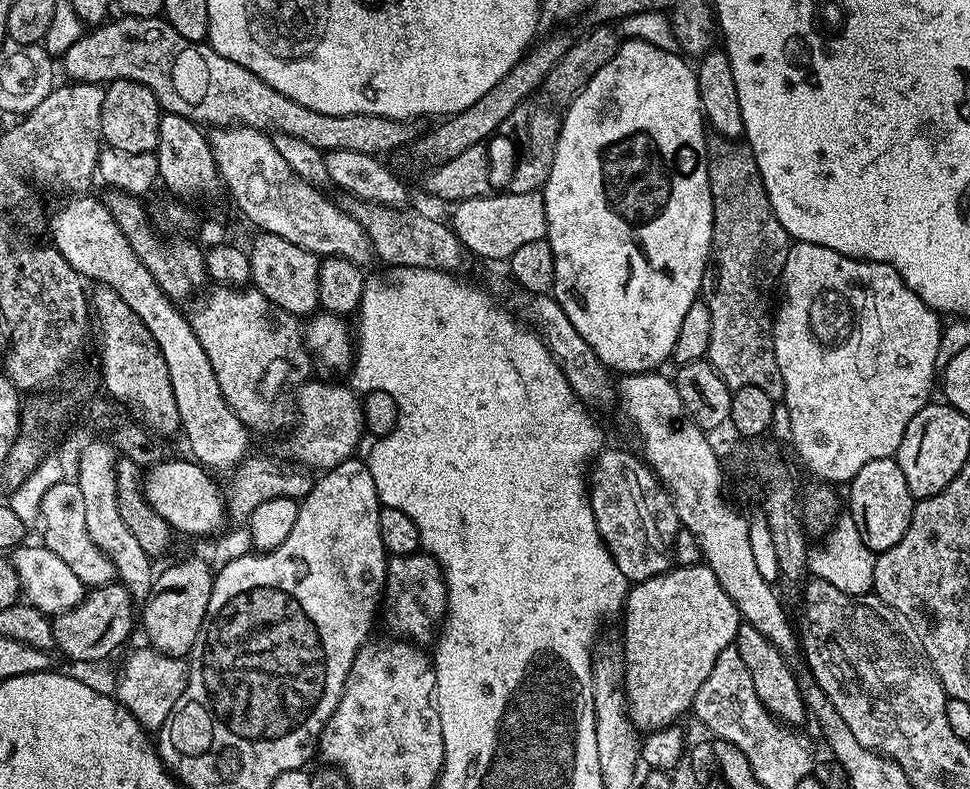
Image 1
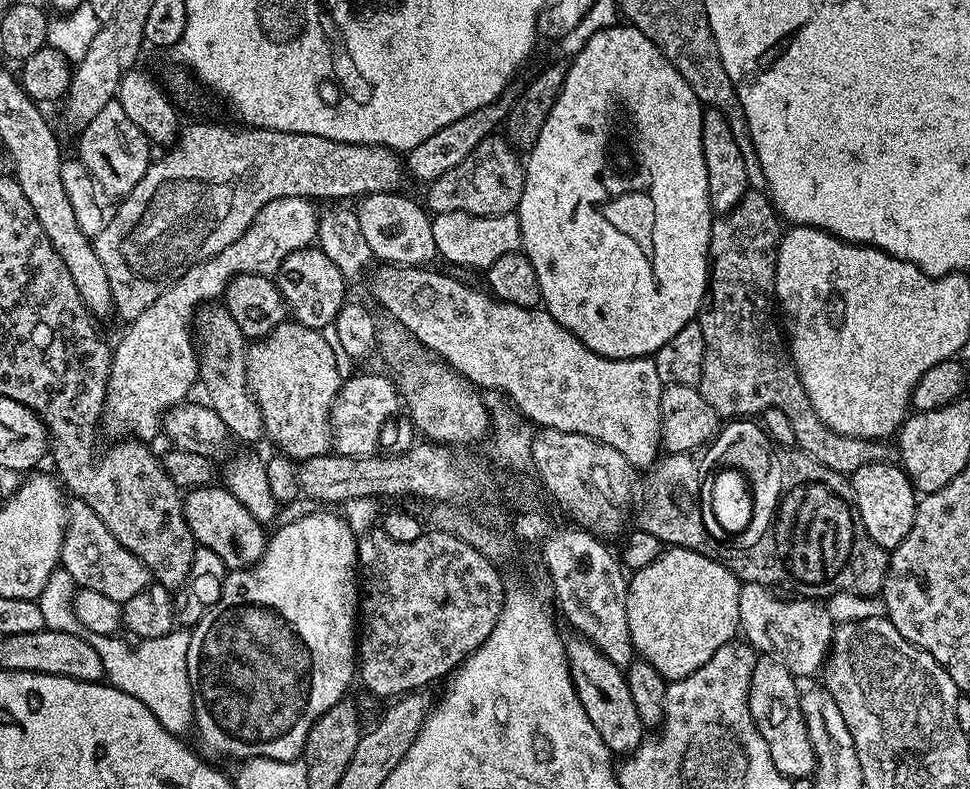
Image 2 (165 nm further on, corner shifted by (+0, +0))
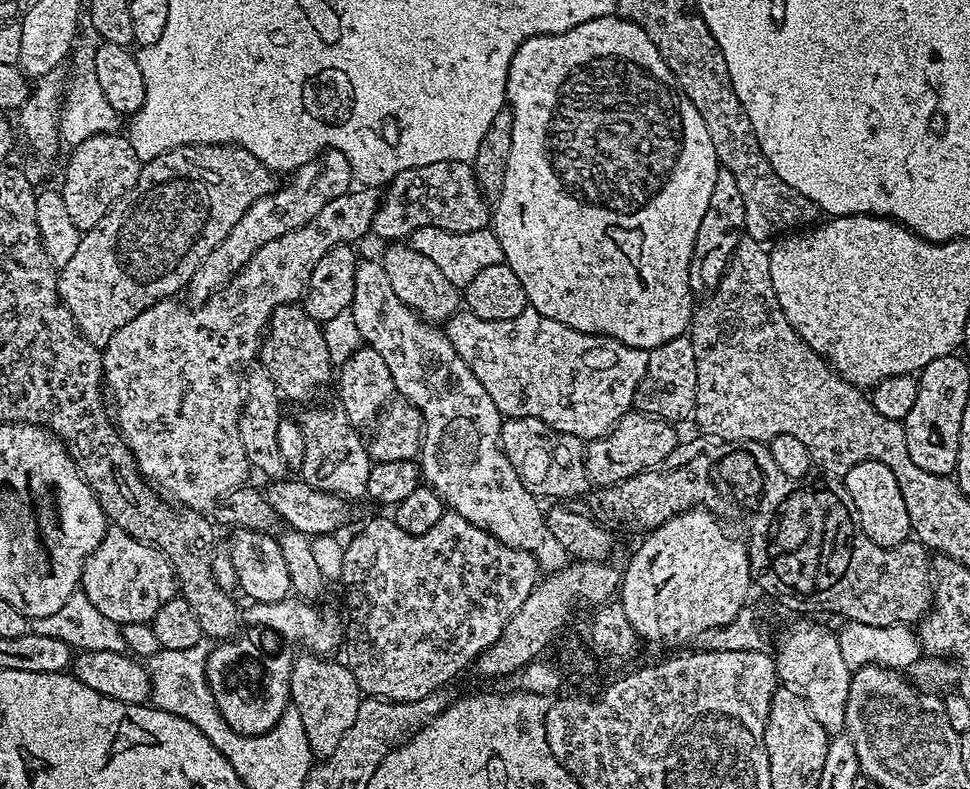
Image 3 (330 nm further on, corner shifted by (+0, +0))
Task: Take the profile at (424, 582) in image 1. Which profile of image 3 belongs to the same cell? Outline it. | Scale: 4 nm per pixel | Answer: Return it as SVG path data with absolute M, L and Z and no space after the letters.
M448 510L426 534L410 534L396 524L395 519L380 516L360 528L360 533L345 546L344 552L348 557L344 560L344 608L348 611L348 621L344 624L344 636L348 641L344 644L344 652L348 668L354 674L354 682L358 682L361 693L373 700L393 700L394 702L414 702L418 698L426 698L426 694L441 691L464 667L471 665L485 650L494 646L504 632L506 622L518 614L518 606L530 598L537 586L542 569L536 564L536 559L526 550L518 550L498 542L486 530L466 522L458 513Z

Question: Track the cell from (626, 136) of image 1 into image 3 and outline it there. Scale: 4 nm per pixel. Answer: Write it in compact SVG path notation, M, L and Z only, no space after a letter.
M613 14L606 18L594 18L553 36L535 36L514 54L508 67L507 107L512 113L512 137L510 158L506 162L504 181L494 200L490 224L502 246L503 263L518 274L522 290L526 290L528 303L538 314L562 322L579 332L608 336L631 348L651 350L678 338L689 331L694 311L694 293L690 286L690 258L694 250L694 238L698 238L698 226L710 206L710 193L714 190L714 178L720 173L721 164L716 159L714 142L710 142L710 130L702 122L702 114L694 110L694 102L686 98L676 85L670 66L658 54L658 46L650 42L646 30L632 20Z

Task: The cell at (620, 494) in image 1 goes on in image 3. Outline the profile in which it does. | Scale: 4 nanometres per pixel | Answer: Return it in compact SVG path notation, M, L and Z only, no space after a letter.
M513 416L500 425L500 449L514 468L514 474L533 496L583 497L589 491L590 481L584 465L585 441L574 434L554 430L546 422L529 416Z

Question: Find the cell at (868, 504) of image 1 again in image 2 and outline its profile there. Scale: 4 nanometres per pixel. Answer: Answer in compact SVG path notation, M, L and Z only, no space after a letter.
M892 462L861 464L857 472L851 473L850 479L856 509L862 518L862 526L866 526L866 534L870 534L870 538L874 538L874 542L886 550L898 547L902 538L910 534L910 526L914 526L918 503L918 493L909 482L903 467Z

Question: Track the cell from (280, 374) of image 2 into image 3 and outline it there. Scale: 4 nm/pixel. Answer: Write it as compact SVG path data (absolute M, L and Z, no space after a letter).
M309 407L298 423L306 438L304 465L298 469L305 484L334 496L353 498L363 497L367 490L367 479L373 466L373 459L368 454L365 441L360 441L361 433L346 418L346 414L332 408Z

